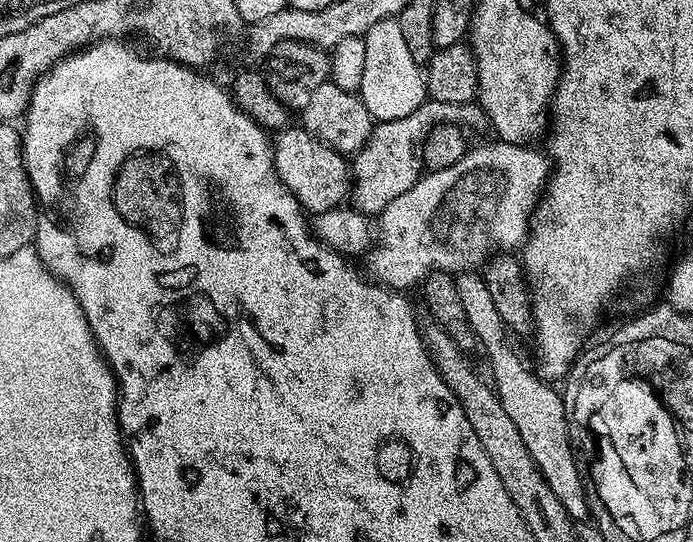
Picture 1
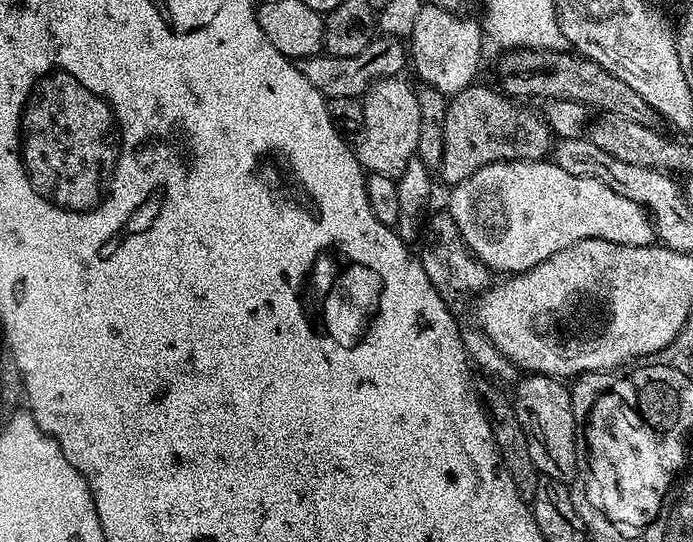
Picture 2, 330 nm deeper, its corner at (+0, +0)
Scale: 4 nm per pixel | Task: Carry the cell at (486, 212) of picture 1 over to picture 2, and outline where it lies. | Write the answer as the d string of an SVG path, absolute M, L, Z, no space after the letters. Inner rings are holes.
M551 159L504 160L482 166L465 181L451 185L446 210L454 218L464 245L472 255L486 265L493 273L523 274L530 271L538 262L566 250L579 240L608 240L612 244L642 246L654 240L652 221L643 204L630 202L622 194L614 194L610 186L594 178L578 178L578 174L566 174L562 166Z

